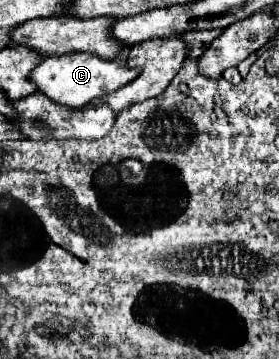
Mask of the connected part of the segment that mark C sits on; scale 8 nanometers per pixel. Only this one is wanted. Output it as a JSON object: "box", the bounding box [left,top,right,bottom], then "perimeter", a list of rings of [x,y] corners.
{"box":[31,53,139,109],"perimeter":[[[71,53],[71,55],[63,55],[63,57],[47,57],[45,61],[41,61],[37,65],[37,69],[33,69],[31,81],[35,81],[39,85],[39,91],[45,93],[47,97],[51,97],[55,103],[63,103],[71,109],[77,109],[77,107],[91,103],[93,99],[99,99],[99,97],[127,85],[137,75],[139,75],[139,69],[123,67],[117,61],[109,61],[109,59],[97,57],[93,53]]]}

